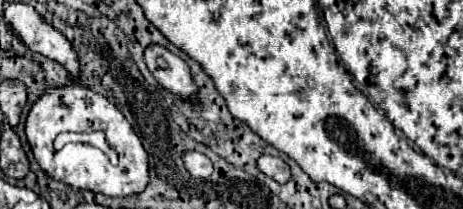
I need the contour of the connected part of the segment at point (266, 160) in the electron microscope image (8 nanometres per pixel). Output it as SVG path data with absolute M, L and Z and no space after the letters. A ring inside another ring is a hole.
M261 156L257 161L257 166L266 176L274 178L280 184L286 183L291 177L290 166L282 158Z

